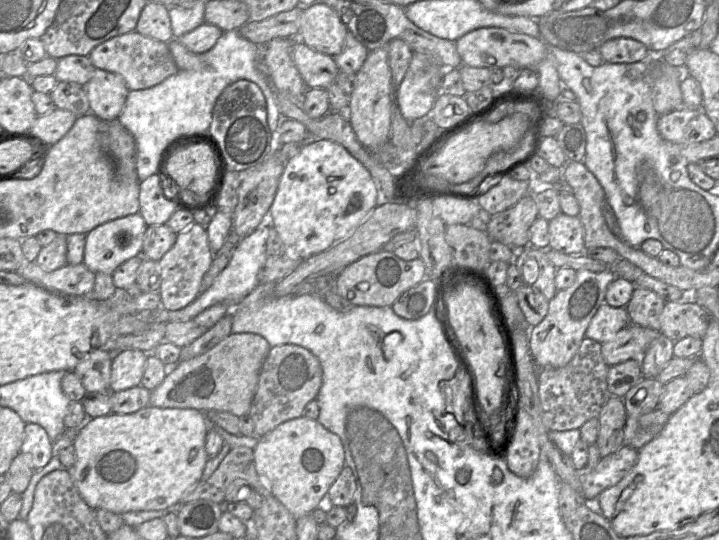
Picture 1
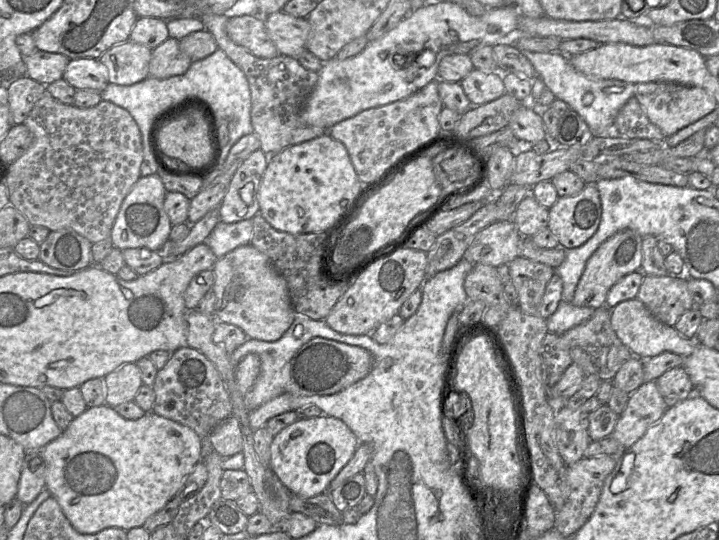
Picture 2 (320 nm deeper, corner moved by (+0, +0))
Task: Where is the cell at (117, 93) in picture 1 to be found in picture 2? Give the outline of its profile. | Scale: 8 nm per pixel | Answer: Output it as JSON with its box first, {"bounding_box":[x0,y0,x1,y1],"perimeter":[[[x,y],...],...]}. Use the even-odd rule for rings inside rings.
{"bounding_box":[63,59,109,92],"perimeter":[[[72,59],[66,66],[63,79],[76,90],[102,92],[109,81],[98,59]]]}

